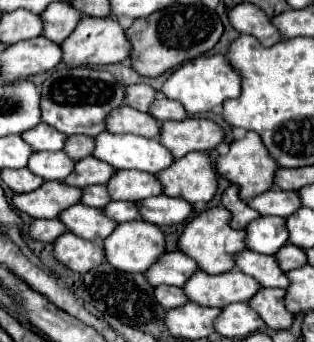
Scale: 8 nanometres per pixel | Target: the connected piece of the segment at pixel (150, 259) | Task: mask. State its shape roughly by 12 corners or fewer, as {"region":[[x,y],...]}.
{"region":[[121,223],[103,241],[107,261],[145,273],[165,255],[165,233]]}

